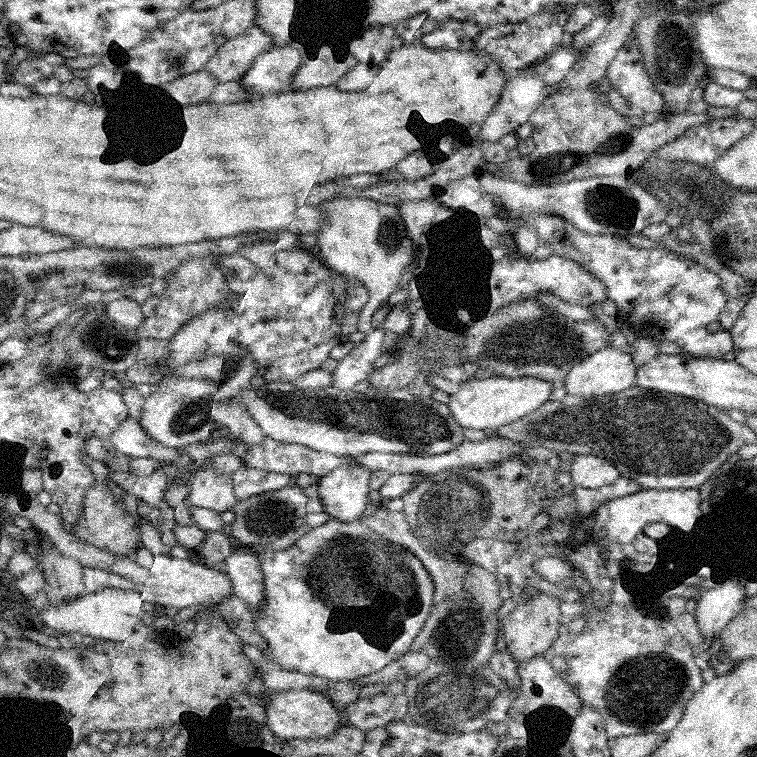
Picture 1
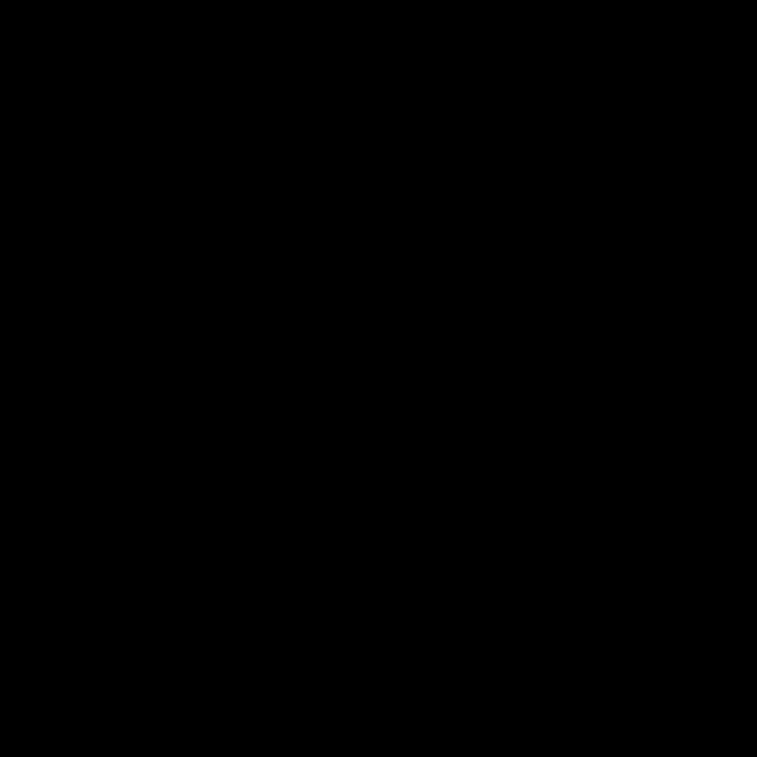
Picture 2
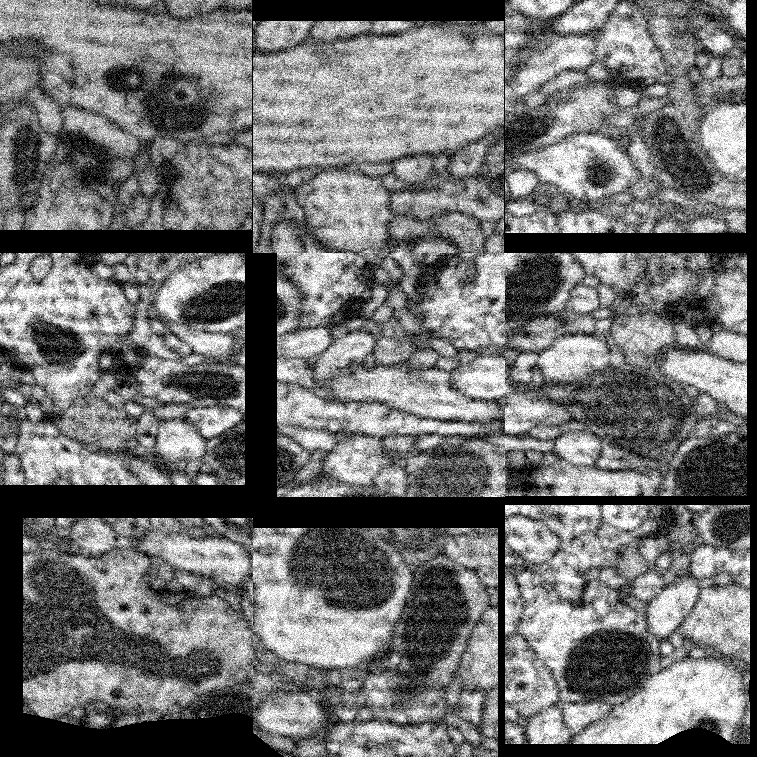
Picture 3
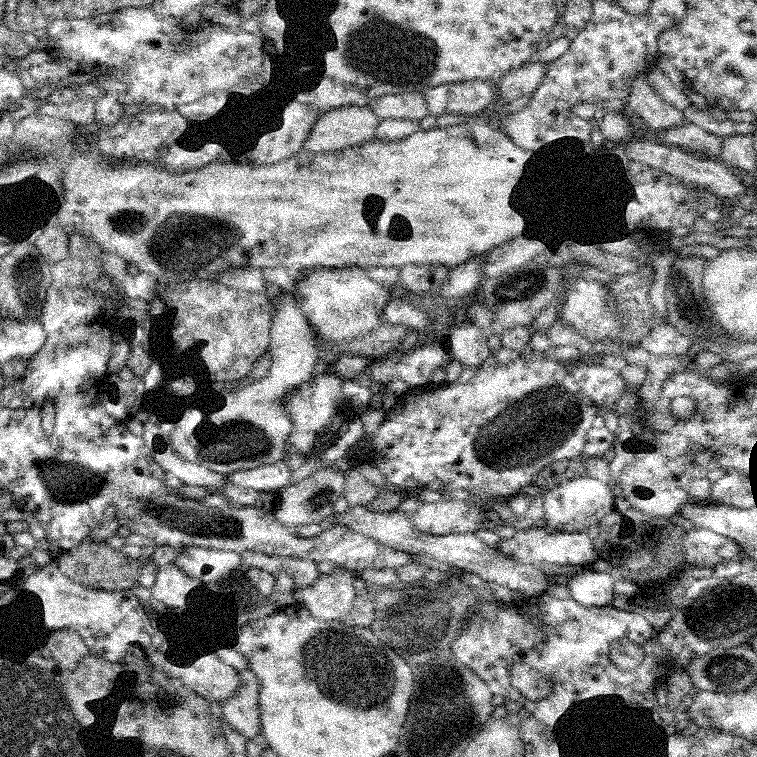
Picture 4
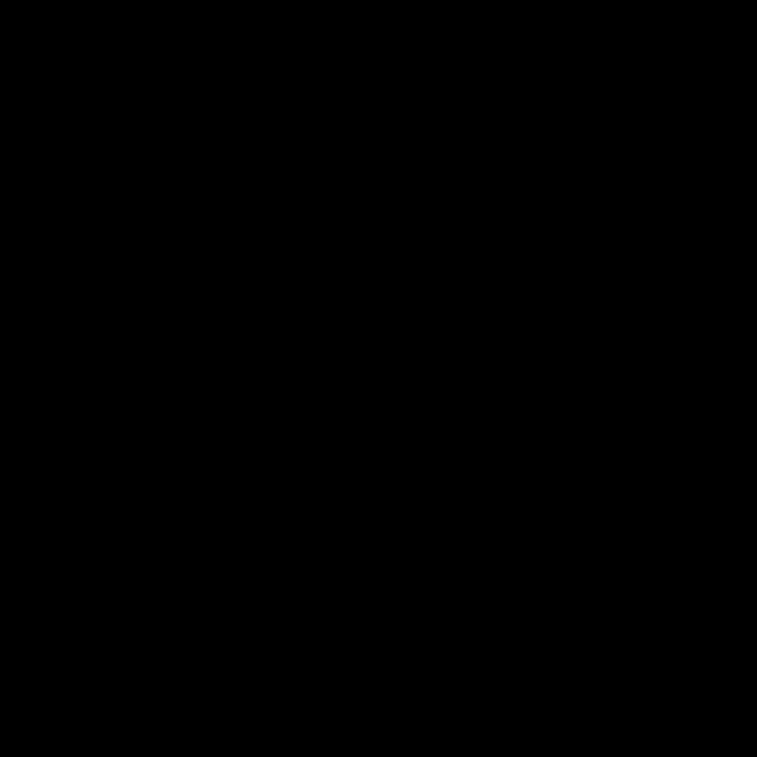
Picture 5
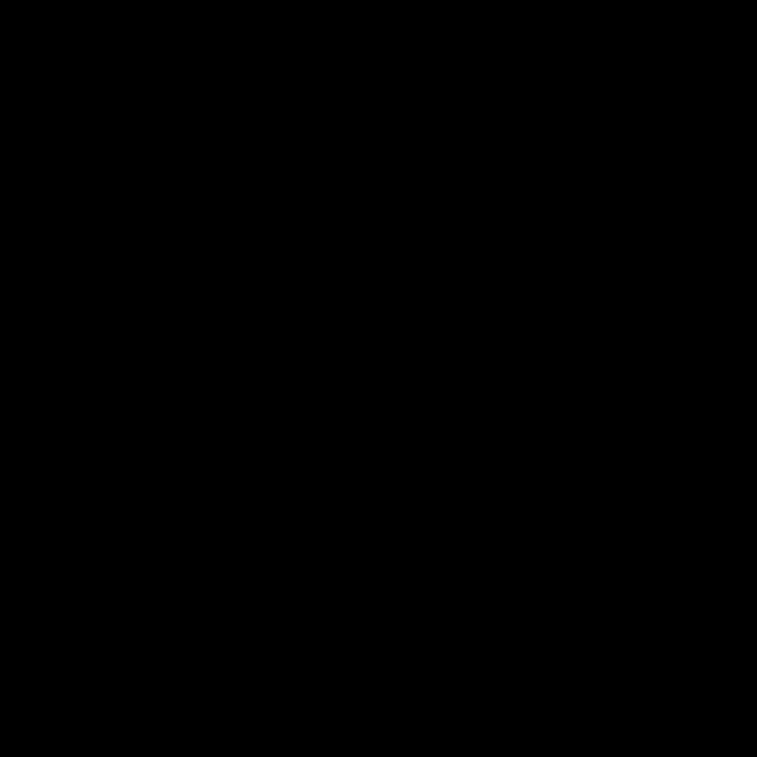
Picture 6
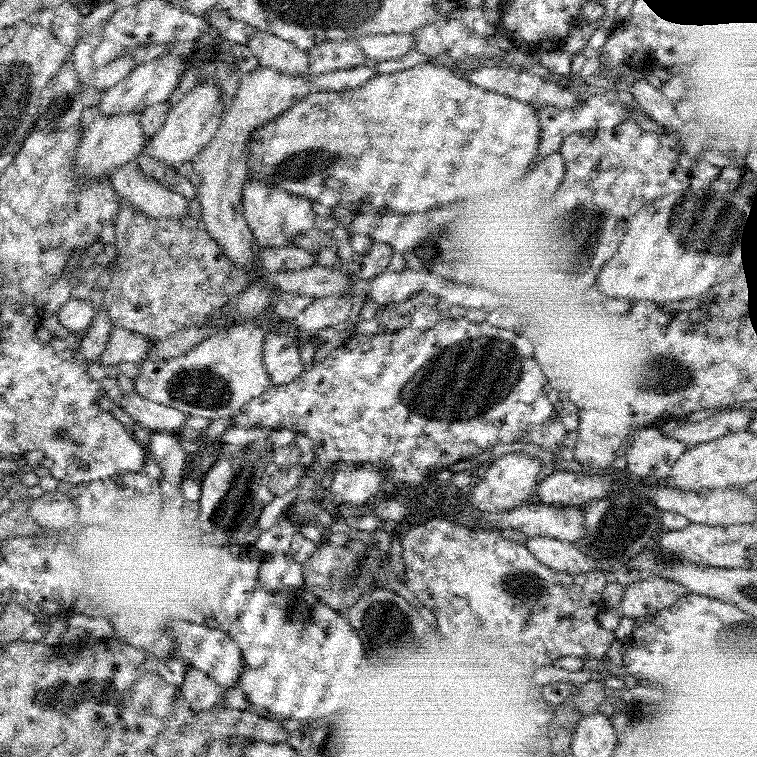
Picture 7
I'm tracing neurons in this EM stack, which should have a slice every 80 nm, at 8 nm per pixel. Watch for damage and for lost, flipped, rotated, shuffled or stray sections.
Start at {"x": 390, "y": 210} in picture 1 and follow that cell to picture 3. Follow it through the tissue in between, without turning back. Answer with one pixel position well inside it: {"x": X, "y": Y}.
{"x": 349, "y": 213}

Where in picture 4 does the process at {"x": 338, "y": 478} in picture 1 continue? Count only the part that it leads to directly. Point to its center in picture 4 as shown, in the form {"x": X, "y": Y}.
{"x": 332, "y": 597}

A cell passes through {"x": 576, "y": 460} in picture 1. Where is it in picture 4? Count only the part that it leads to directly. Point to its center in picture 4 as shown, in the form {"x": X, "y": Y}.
{"x": 590, "y": 587}

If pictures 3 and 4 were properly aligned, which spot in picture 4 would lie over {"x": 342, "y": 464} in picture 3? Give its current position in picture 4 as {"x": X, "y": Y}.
{"x": 314, "y": 596}

